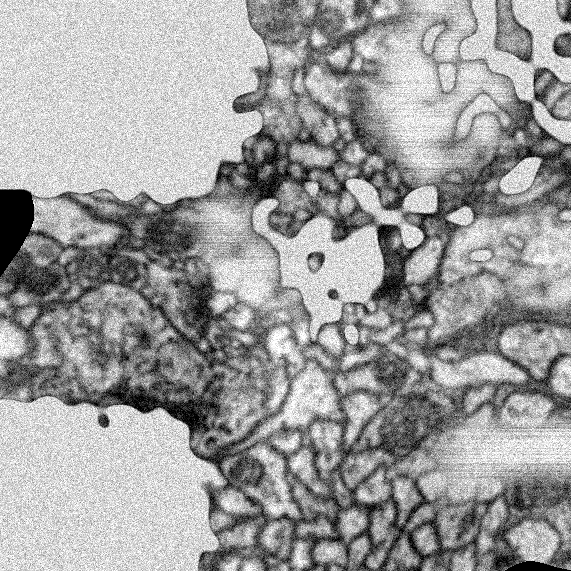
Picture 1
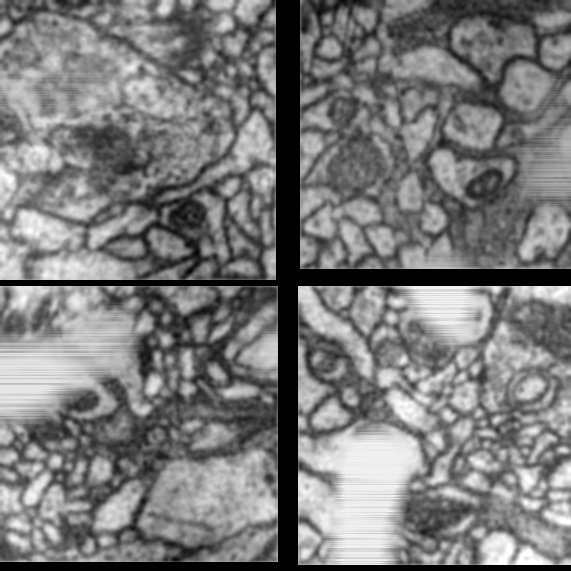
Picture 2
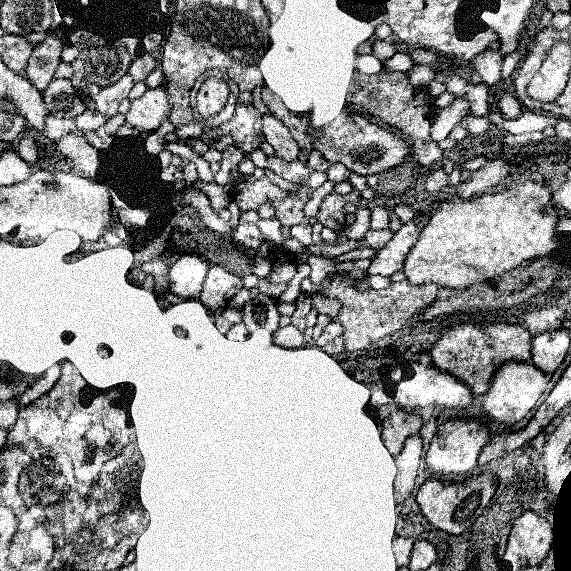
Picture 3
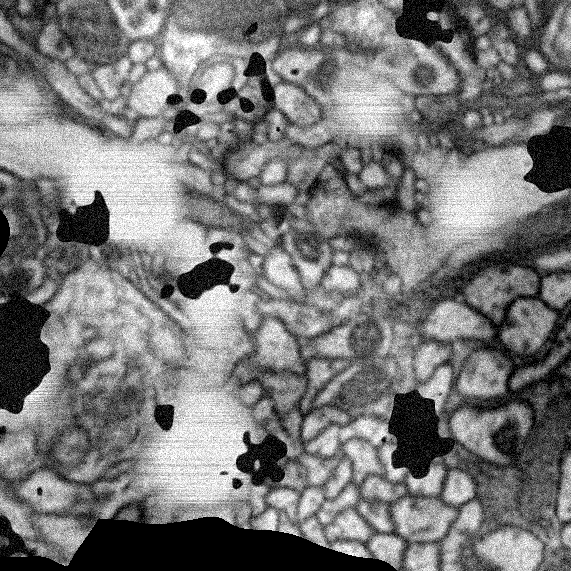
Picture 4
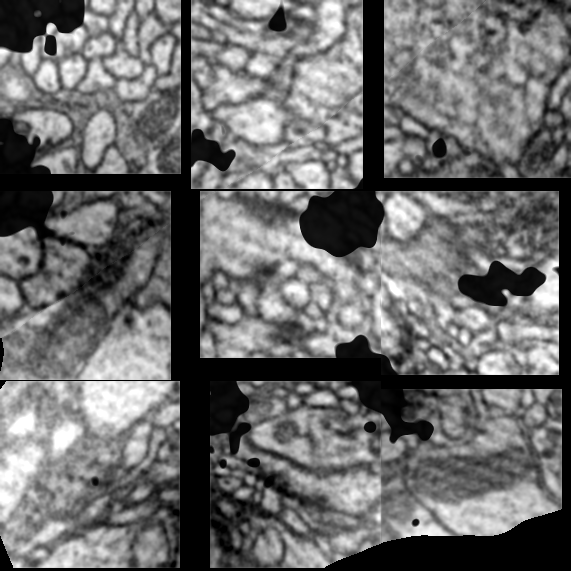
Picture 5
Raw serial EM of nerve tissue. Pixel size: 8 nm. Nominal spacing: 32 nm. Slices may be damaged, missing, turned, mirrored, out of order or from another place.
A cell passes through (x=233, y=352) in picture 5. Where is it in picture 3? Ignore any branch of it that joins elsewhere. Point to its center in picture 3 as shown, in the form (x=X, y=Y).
(x=377, y=239)

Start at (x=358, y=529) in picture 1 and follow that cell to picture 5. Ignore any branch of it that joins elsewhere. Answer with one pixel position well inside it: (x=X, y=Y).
(x=150, y=29)

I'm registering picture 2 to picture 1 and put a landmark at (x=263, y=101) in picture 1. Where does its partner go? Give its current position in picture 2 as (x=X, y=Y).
(x=548, y=405)

